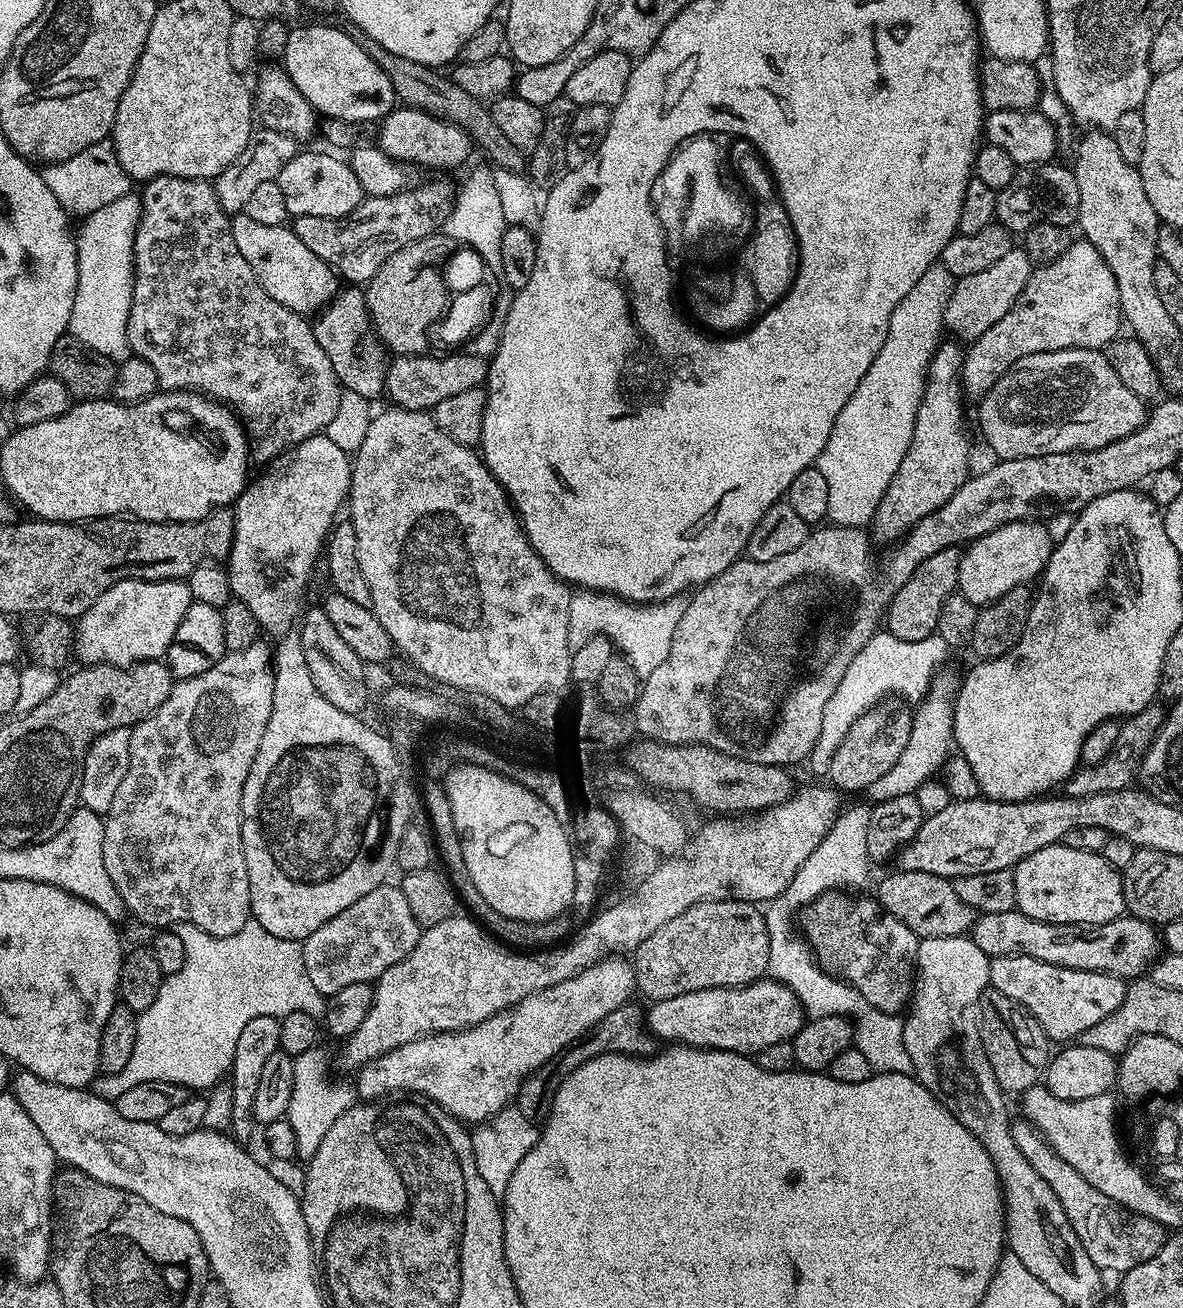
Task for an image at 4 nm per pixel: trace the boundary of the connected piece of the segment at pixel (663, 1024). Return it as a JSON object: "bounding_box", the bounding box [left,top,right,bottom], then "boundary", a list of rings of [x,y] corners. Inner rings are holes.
{"bounding_box":[646,978,806,1054],"boundary":[[[761,978],[740,988],[707,988],[655,1001],[646,1012],[646,1028],[657,1041],[689,1048],[717,1048],[755,1054],[774,1042],[793,1040],[806,1022],[804,1008],[785,984]]]}

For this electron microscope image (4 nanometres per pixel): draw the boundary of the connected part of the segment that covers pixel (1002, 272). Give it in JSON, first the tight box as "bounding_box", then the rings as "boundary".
{"bounding_box":[945,246,1033,341],"boundary":[[[1014,246],[999,262],[994,262],[994,266],[989,266],[978,274],[959,277],[946,306],[945,329],[961,341],[977,340],[986,334],[986,330],[990,330],[990,326],[994,326],[994,322],[998,322],[998,318],[1006,318],[1006,314],[1010,314],[1014,302],[1018,302],[1026,290],[1033,271],[1032,259],[1025,254],[1023,247]]]}

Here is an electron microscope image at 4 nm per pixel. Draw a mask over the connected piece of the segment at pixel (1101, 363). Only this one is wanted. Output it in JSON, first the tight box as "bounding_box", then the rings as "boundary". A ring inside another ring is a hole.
{"bounding_box":[979,348,1146,460],"boundary":[[[1063,348],[1023,356],[990,392],[984,393],[979,404],[980,432],[1000,460],[1089,452],[1126,438],[1143,426],[1146,419],[1145,401],[1134,390],[1126,390],[1122,378],[1114,374],[1107,355],[1094,348]]]}

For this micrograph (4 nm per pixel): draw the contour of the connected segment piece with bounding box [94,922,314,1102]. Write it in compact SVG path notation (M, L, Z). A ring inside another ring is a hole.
M249 922L246 926L242 926L242 930L238 930L238 934L230 934L229 936L206 934L206 930L193 924L177 924L174 930L178 934L178 938L182 938L182 946L186 946L186 963L182 966L182 970L163 977L161 990L154 1002L148 1009L137 1015L138 1034L134 1042L134 1054L130 1054L130 1062L126 1062L126 1066L117 1072L97 1075L94 1081L94 1091L104 1100L115 1102L123 1092L130 1090L130 1086L138 1086L138 1082L170 1082L171 1084L182 1084L189 1090L211 1090L229 1075L234 1050L238 1046L238 1038L241 1037L242 1030L245 1029L246 1022L250 1022L250 1018L262 1018L263 1016L283 1018L286 1014L294 1014L292 1008L301 1012L303 1008L308 1008L308 1004L312 1004L314 982L310 982L308 970L304 965L304 950L297 941L278 938L274 934L270 934L270 930L266 930L261 924L255 922Z

